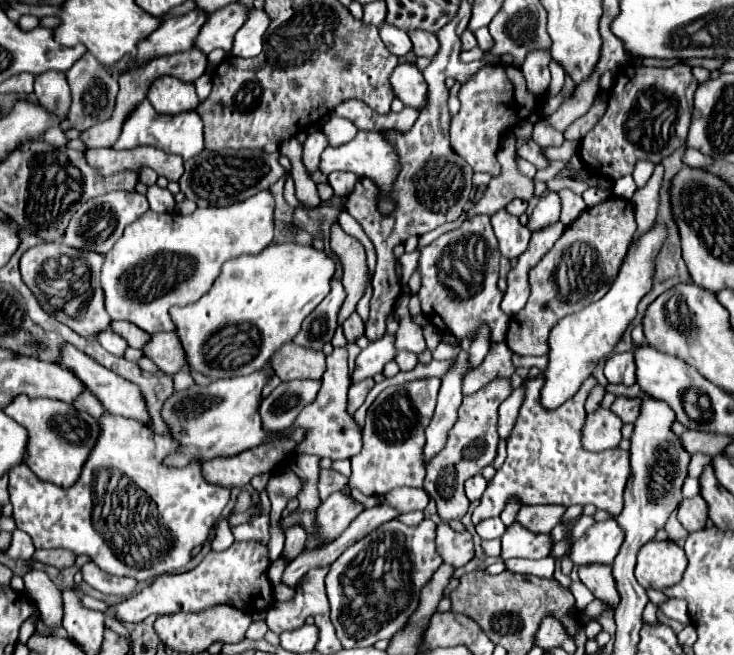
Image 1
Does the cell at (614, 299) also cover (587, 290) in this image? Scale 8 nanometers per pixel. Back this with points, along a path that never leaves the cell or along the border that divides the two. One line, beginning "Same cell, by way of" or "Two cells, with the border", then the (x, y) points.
Two cells, with the border (551, 331), (560, 319), (572, 313), (582, 311), (590, 303), (599, 301), (608, 293), (618, 276), (623, 258), (626, 258), (630, 247)

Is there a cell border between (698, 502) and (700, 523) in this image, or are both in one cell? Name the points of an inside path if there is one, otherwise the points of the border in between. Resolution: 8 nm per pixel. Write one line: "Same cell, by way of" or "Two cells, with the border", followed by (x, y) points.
Same cell, by way of (700, 513)

